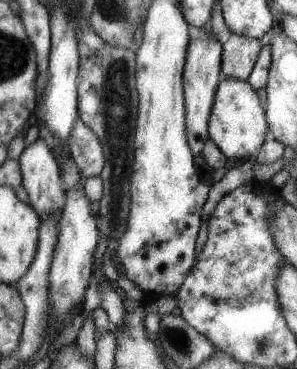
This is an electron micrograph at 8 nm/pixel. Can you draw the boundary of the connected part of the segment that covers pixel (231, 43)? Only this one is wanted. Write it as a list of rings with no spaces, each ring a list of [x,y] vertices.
[[[231,34],[223,45],[224,75],[246,81],[254,68],[261,48],[260,39],[248,38],[242,34]]]

